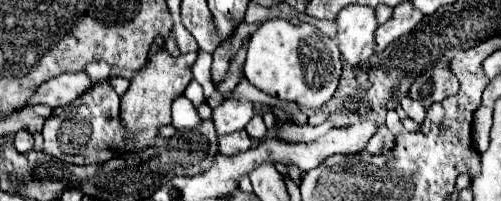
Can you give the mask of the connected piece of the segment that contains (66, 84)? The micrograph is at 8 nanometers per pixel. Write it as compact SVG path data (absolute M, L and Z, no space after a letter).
M79 72L79 74L61 74L53 80L47 80L37 88L37 92L27 100L27 106L35 104L47 104L51 108L71 104L79 94L83 94L91 86L91 80Z

